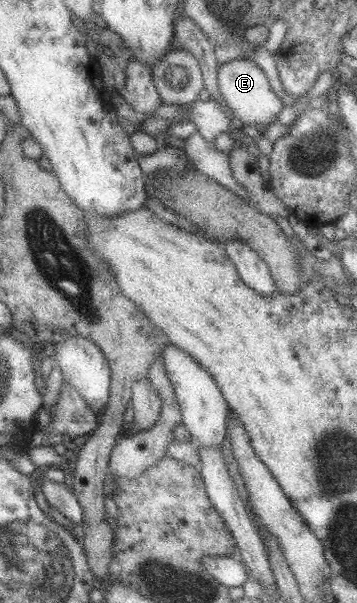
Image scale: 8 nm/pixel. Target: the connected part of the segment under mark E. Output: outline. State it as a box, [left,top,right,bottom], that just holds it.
[220,59,284,132]

